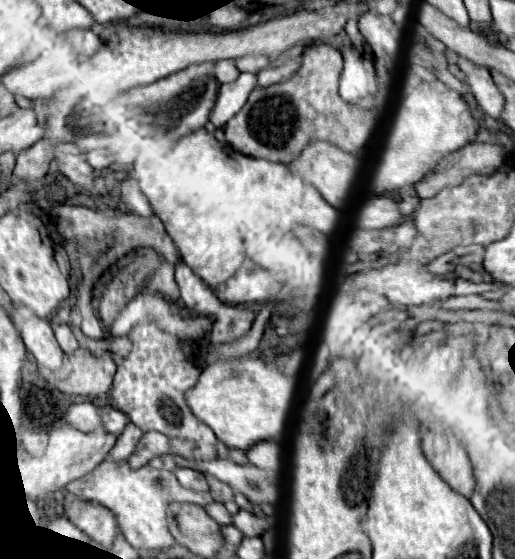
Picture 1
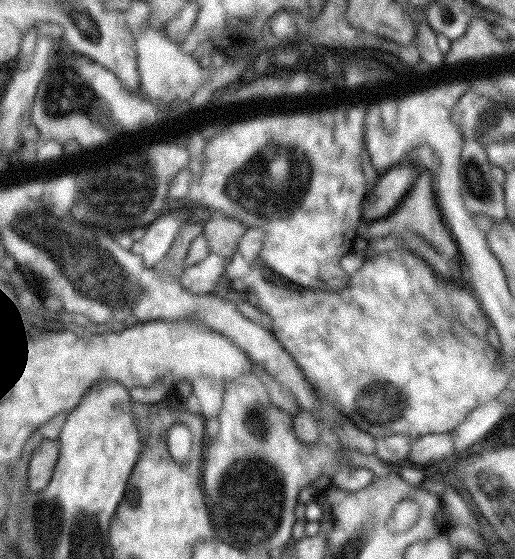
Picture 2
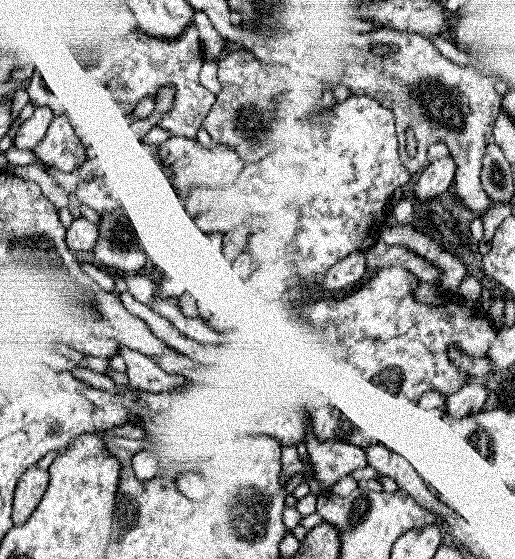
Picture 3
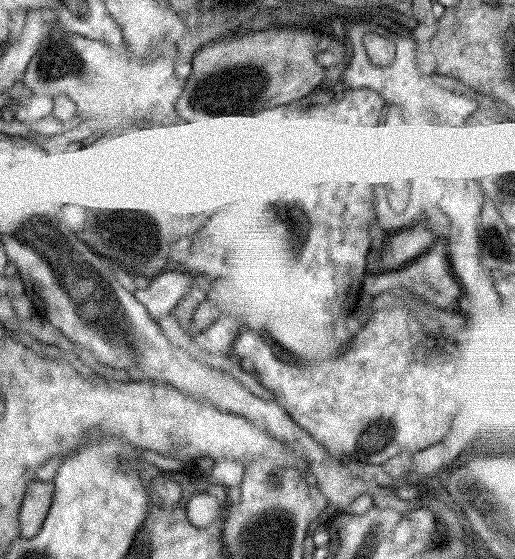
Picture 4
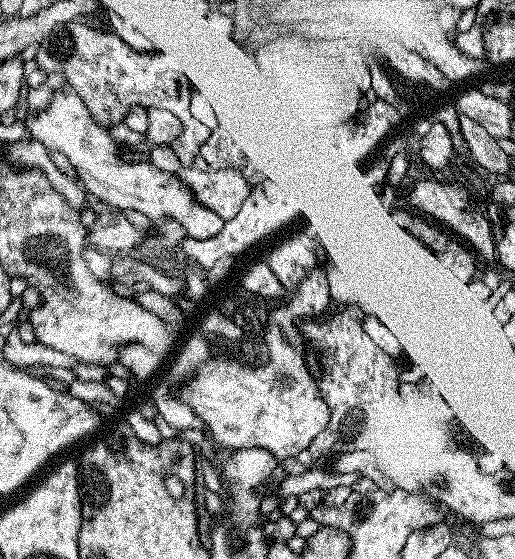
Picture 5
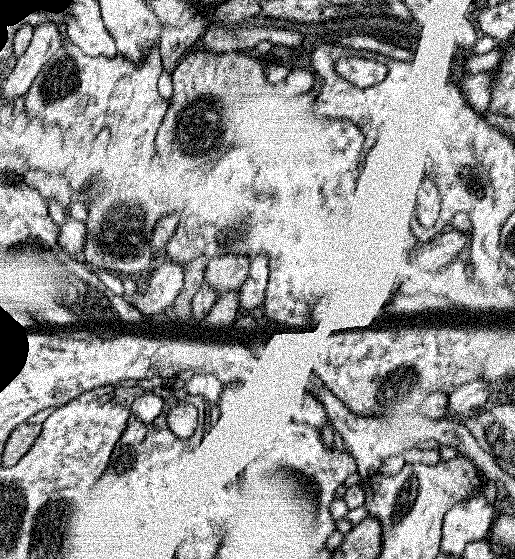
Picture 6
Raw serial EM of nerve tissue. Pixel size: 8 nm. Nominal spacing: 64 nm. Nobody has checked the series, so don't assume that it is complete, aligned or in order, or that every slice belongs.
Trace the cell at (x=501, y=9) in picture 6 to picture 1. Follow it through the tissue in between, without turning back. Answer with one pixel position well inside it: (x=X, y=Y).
(x=58, y=12)

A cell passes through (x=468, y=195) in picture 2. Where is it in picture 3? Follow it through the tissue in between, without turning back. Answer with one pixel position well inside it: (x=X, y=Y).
(x=497, y=176)

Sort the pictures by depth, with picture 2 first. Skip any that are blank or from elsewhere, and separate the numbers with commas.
2, 4, 6, 3, 5, 1

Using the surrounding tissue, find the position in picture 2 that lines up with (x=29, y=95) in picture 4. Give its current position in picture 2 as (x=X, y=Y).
(x=37, y=135)

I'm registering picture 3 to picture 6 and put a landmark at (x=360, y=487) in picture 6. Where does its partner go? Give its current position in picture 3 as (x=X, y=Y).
(x=313, y=497)

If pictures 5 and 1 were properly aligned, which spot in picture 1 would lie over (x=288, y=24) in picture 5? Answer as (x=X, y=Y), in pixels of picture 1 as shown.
(x=314, y=37)

